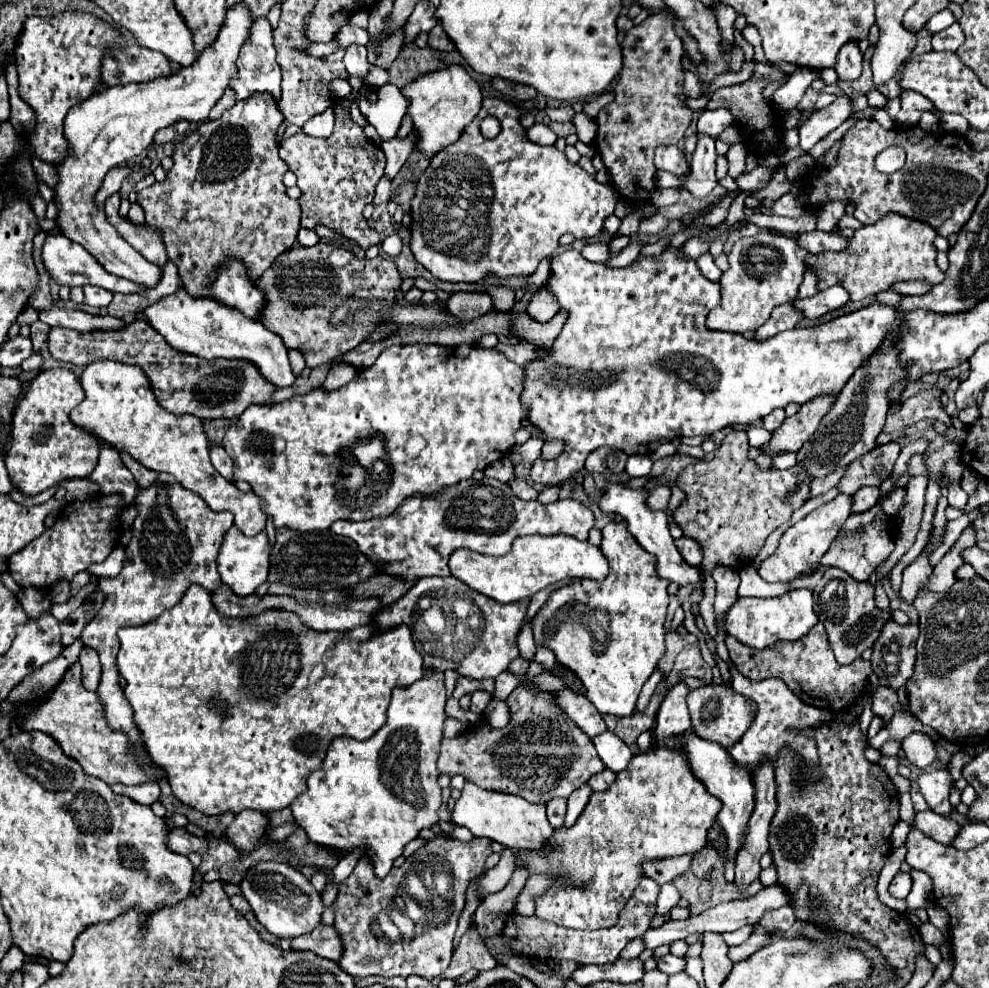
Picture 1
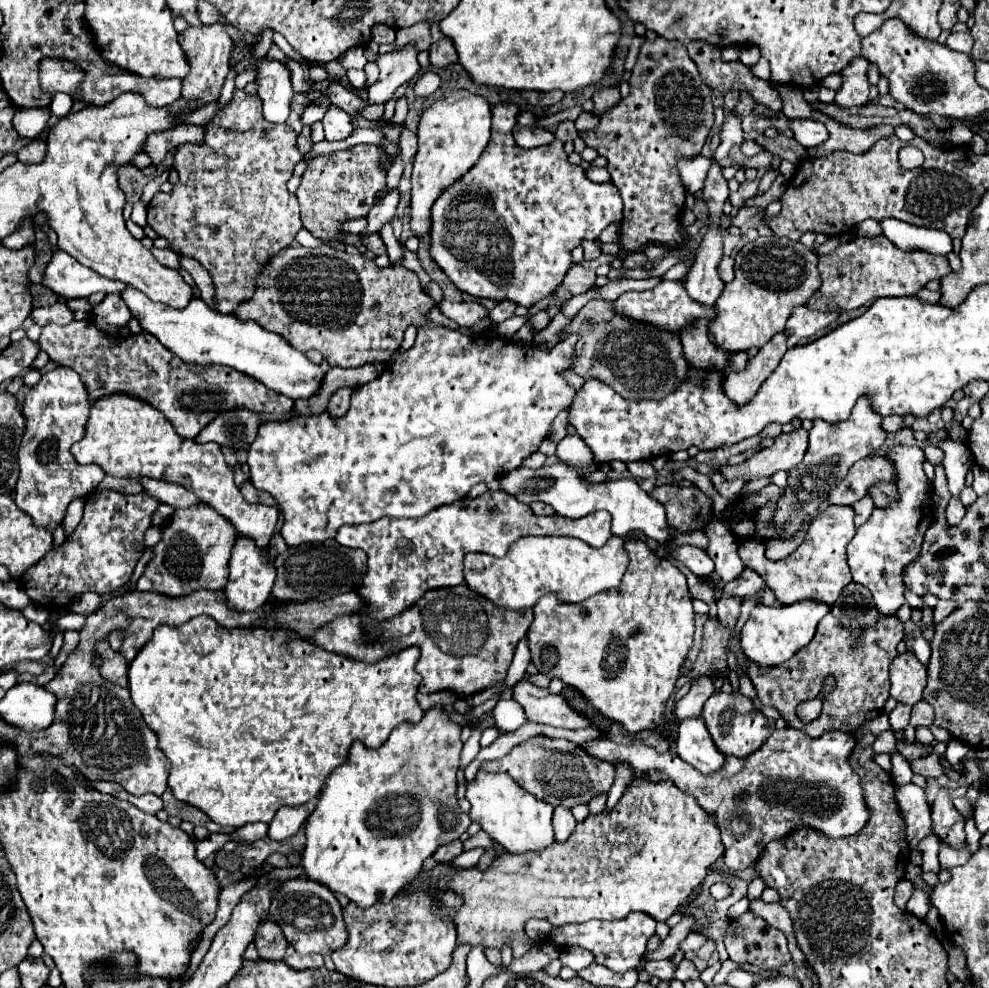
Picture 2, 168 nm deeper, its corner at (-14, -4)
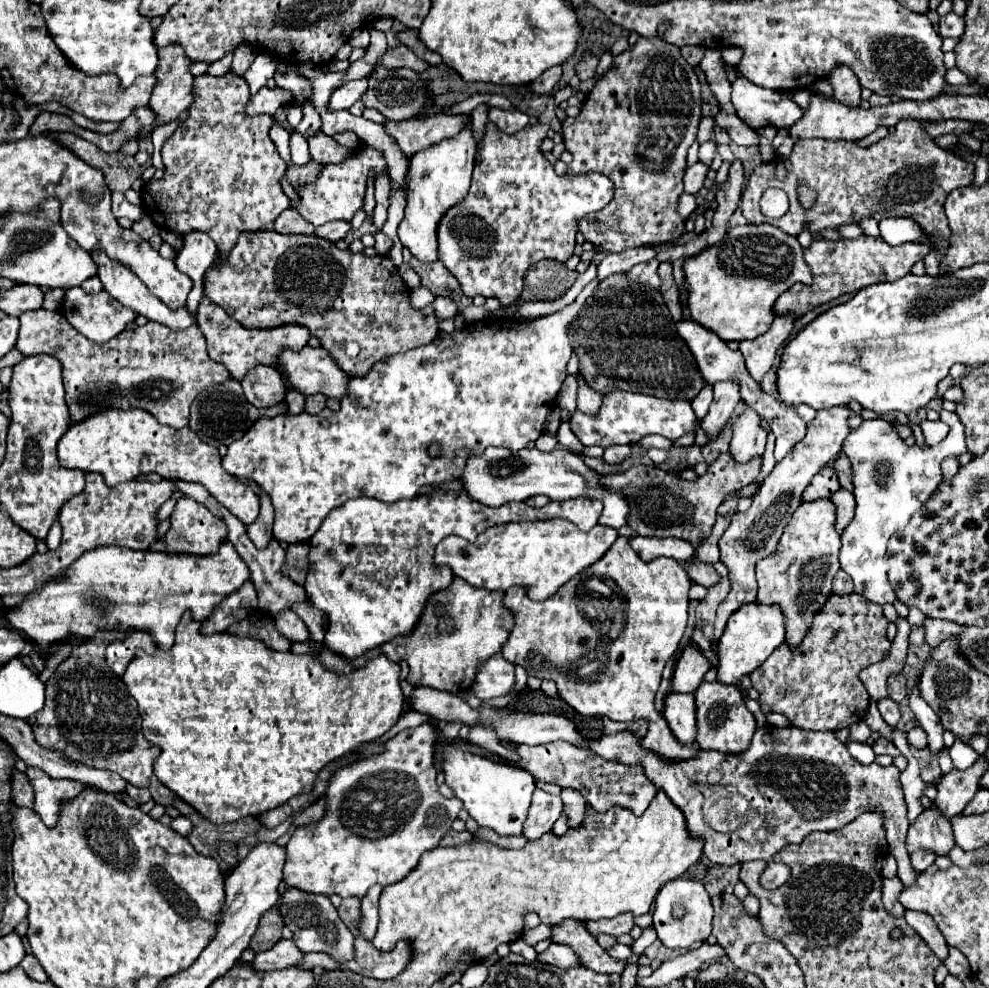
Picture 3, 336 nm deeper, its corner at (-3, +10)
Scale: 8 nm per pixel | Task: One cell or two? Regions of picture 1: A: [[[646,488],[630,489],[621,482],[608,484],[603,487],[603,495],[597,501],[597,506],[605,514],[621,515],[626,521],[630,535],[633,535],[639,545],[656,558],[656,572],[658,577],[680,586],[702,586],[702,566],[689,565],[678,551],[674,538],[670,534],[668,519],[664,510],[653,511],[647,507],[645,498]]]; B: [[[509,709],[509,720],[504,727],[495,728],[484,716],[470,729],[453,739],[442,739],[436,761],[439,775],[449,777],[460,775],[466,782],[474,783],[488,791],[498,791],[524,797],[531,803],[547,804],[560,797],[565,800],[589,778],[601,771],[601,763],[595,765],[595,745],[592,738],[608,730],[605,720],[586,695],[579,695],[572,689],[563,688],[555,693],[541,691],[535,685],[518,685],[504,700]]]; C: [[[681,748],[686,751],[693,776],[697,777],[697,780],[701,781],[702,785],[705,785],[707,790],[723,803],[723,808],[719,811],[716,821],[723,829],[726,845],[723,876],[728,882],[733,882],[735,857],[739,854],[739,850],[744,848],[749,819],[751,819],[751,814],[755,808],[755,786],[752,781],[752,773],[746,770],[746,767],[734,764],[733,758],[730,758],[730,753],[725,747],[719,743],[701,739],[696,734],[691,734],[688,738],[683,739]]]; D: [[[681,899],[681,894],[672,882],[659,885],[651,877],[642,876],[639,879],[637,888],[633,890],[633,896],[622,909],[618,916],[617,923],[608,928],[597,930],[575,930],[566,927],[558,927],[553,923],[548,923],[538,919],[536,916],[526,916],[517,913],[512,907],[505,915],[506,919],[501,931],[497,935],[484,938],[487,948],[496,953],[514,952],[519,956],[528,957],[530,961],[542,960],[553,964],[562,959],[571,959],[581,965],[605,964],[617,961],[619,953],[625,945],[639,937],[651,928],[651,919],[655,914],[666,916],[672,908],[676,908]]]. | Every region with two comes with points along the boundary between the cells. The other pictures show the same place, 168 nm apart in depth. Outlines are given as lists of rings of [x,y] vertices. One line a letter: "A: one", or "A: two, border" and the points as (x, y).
A: one
B: two, border (555, 693), (557, 705), (585, 733), (592, 737)
C: one
D: two, border (660, 885), (655, 904), (656, 913)

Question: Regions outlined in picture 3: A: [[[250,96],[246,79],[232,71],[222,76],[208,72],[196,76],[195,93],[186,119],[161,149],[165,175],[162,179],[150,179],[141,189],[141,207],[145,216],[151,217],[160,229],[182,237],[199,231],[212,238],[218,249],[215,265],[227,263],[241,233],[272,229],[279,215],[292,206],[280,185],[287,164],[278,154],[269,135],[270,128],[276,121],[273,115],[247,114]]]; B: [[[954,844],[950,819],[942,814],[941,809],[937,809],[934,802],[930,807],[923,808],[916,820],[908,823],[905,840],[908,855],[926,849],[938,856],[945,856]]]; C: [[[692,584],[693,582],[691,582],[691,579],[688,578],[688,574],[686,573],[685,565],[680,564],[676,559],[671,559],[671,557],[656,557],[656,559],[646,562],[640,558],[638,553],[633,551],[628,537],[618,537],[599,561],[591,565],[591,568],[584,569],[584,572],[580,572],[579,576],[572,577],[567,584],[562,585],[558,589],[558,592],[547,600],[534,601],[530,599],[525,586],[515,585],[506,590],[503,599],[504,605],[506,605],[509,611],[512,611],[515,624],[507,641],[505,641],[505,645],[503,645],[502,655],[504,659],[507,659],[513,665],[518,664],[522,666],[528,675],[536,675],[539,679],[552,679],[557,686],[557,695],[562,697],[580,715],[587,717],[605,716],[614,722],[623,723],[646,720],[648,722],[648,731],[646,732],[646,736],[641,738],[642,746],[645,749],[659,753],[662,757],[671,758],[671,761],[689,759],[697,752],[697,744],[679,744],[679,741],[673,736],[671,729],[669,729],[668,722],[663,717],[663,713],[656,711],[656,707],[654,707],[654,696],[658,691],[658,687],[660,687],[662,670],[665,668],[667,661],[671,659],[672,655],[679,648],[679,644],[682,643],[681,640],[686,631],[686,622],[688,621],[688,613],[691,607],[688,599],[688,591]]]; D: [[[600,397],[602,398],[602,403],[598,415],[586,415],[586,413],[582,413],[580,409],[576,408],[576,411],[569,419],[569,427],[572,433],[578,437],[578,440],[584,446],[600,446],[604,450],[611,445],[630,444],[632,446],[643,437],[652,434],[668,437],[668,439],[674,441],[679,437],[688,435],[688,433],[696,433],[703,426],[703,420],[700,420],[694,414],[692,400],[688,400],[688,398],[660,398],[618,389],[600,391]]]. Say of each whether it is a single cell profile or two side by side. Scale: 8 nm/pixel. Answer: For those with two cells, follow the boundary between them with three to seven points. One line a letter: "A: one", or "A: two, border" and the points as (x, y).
A: one
B: one
C: one
D: one

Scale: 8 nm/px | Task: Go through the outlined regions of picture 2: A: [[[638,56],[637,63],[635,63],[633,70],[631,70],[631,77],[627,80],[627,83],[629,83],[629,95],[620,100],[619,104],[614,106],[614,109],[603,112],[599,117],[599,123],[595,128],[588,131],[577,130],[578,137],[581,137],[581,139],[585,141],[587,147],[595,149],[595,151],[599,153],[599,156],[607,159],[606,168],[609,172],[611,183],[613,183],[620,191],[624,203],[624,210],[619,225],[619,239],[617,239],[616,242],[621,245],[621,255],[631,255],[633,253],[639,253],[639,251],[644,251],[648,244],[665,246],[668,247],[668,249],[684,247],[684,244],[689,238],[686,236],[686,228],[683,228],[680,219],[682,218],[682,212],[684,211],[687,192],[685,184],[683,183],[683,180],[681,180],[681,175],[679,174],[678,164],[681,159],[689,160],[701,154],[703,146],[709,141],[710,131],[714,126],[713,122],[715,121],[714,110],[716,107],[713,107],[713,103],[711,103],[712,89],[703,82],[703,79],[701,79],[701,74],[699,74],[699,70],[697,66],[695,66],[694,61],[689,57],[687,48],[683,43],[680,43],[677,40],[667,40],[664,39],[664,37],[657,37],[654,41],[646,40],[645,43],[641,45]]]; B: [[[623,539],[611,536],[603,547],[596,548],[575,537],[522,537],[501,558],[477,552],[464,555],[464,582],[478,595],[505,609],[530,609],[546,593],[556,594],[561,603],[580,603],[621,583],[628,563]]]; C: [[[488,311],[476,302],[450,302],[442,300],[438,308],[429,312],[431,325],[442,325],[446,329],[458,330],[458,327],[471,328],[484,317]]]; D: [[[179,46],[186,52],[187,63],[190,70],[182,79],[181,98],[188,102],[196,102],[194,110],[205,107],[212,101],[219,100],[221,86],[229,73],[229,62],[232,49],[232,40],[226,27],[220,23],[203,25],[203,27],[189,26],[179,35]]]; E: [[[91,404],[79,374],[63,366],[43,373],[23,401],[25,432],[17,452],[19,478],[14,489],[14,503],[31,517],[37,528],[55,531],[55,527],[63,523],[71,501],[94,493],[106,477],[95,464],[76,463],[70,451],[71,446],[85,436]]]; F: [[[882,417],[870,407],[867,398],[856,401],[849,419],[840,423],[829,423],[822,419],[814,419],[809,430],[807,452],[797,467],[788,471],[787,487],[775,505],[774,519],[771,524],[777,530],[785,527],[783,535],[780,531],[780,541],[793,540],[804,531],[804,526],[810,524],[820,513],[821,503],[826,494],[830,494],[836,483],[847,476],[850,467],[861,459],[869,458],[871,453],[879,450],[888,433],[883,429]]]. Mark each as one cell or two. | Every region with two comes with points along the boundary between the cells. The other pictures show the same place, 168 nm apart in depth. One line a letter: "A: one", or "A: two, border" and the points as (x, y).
A: one
B: one
C: two, border (438, 308), (448, 318), (458, 326)
D: one
E: one
F: one

